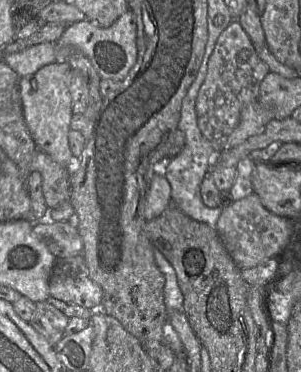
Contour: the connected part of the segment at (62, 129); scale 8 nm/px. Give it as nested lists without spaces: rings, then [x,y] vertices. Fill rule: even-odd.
[[[54,62],[19,80],[24,120],[31,137],[39,150],[64,166],[68,166],[73,157],[68,140],[73,115],[70,93],[72,72],[68,62]]]

